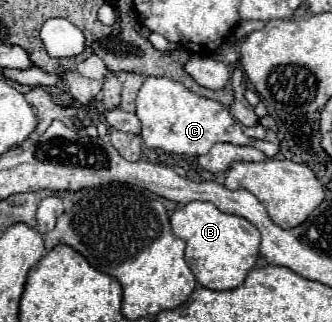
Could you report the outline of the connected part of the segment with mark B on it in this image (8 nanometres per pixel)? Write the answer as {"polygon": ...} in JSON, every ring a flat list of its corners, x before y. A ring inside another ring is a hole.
{"polygon":[[191,202,171,214,173,234,185,240,185,260,195,274,197,284,209,290,231,290,243,284,247,272,255,266,261,234,245,218,225,214,211,202]]}

